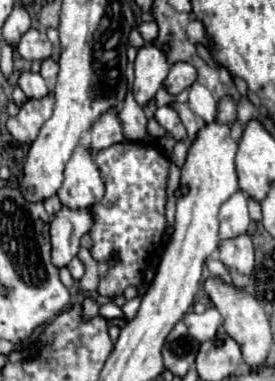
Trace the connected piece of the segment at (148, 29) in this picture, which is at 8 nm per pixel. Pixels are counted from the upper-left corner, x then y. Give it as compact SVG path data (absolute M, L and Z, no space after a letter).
M141 22L137 30L141 32L141 36L143 36L145 42L157 40L157 24L155 24L155 22Z

